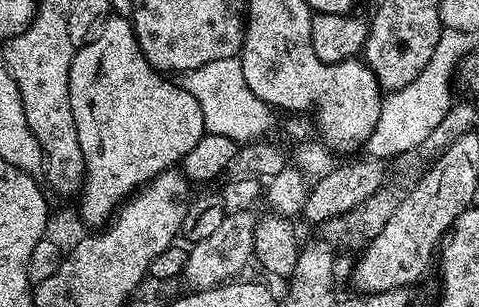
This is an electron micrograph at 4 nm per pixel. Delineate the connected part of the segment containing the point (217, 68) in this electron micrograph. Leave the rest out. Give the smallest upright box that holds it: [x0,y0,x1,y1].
[185,58,273,142]

